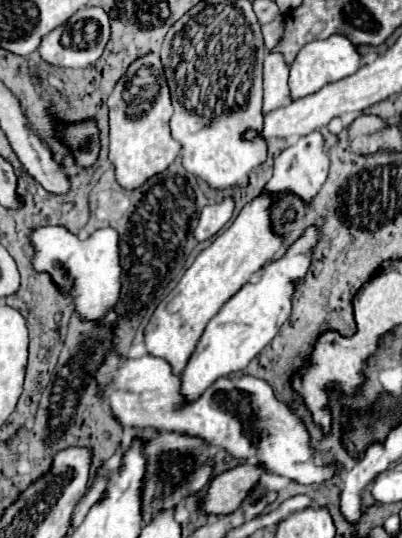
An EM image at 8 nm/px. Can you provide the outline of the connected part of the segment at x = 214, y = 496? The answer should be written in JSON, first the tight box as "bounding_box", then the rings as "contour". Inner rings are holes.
{"bounding_box":[202,464,266,514],"contour":[[[240,464],[220,476],[216,476],[208,488],[206,502],[202,504],[208,514],[230,514],[260,482],[266,470],[262,466]]]}

